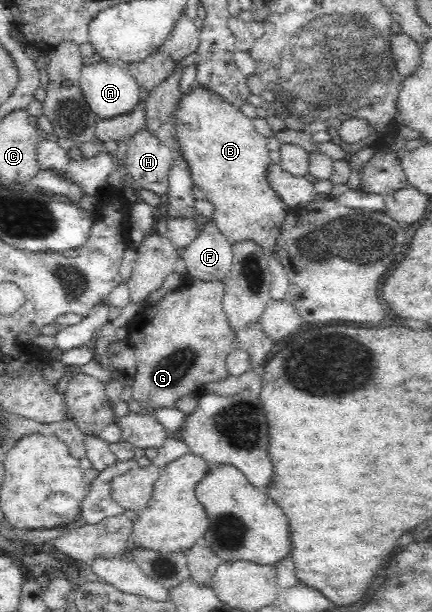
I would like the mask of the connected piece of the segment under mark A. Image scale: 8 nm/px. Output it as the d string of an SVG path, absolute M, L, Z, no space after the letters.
M100 62L93 66L84 66L80 82L88 106L100 120L110 120L131 114L139 108L144 99L137 82L125 68L121 68L119 65L107 65Z

